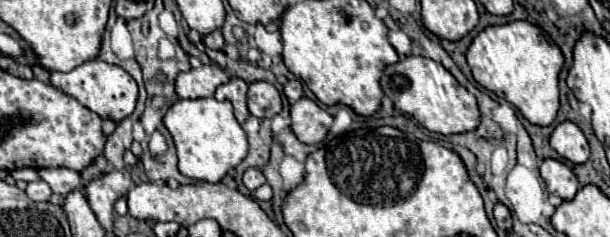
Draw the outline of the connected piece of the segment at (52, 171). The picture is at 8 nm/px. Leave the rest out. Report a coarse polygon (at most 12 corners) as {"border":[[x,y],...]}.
{"border":[[41,168],[39,178],[61,196],[81,186],[79,172]]}

